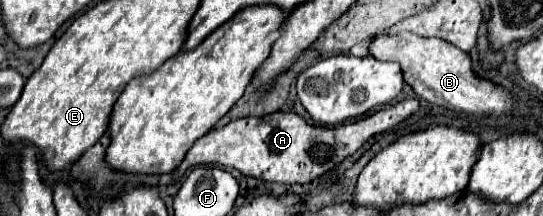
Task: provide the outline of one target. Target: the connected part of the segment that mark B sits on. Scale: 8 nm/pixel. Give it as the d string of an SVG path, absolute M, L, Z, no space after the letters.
M408 31L398 35L380 33L372 39L368 51L378 61L396 61L402 67L404 81L414 89L414 93L434 105L468 113L500 115L506 113L514 103L512 95L506 89L496 87L486 79L474 77L470 69L470 57L442 39L426 39Z

